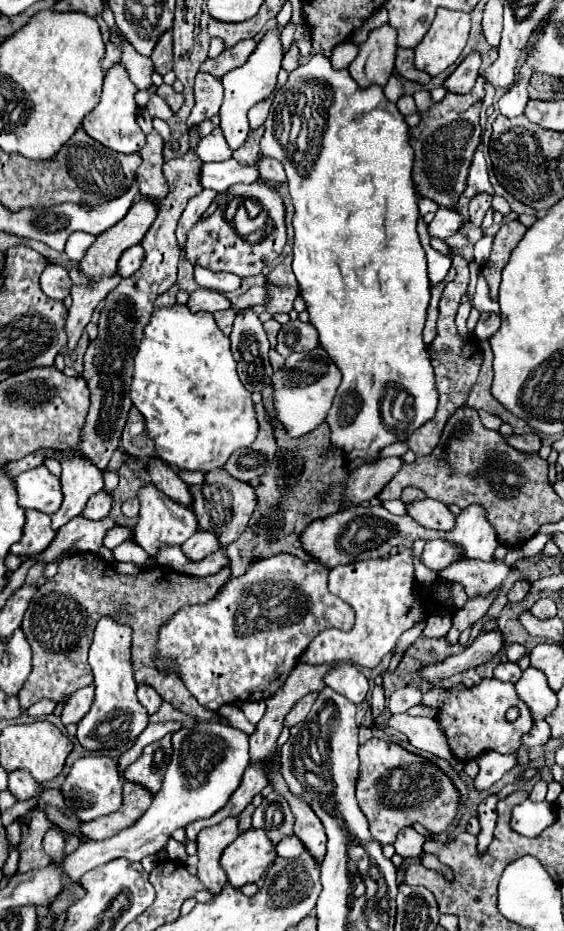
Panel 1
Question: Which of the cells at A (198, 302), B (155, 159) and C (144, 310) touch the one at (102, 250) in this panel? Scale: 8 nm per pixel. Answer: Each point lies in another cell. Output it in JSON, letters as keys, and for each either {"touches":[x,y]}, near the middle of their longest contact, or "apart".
{"A":"apart","B":{"touches":[148,197]},"C":{"touches":[152,223]}}

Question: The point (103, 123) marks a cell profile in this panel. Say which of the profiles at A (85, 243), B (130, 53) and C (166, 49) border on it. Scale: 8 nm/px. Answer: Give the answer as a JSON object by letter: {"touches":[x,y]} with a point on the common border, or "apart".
{"A":"apart","B":{"touches":[129,75]},"C":"apart"}

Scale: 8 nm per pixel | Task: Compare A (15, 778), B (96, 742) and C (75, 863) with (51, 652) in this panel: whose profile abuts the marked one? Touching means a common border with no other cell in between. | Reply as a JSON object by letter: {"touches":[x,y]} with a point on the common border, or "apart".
{"A":"apart","B":{"touches":[90,646]},"C":{"touches":[208,721]}}

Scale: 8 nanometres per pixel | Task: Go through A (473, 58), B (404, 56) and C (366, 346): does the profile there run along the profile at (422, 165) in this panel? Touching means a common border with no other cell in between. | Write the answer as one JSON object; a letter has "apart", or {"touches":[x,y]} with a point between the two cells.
{"A":{"touches":[467,91]},"B":"apart","C":{"touches":[413,164]}}

